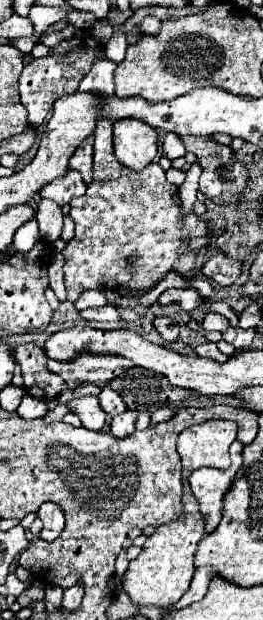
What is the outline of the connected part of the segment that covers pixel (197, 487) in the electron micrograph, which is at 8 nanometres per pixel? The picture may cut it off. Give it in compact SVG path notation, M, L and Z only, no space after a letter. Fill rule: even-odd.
M232 442L230 446L232 464L226 470L218 468L200 468L190 476L190 488L200 504L200 512L204 518L204 532L210 534L216 530L222 518L222 496L228 490L234 474L242 466L242 442Z

